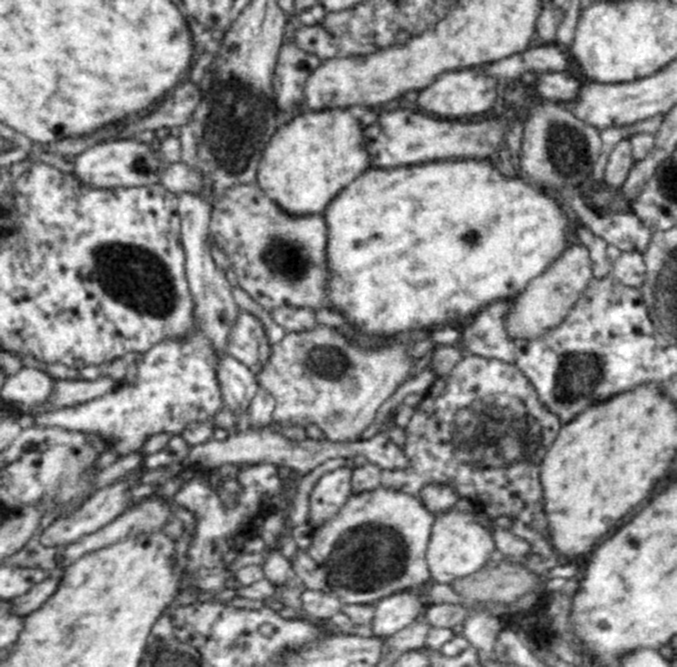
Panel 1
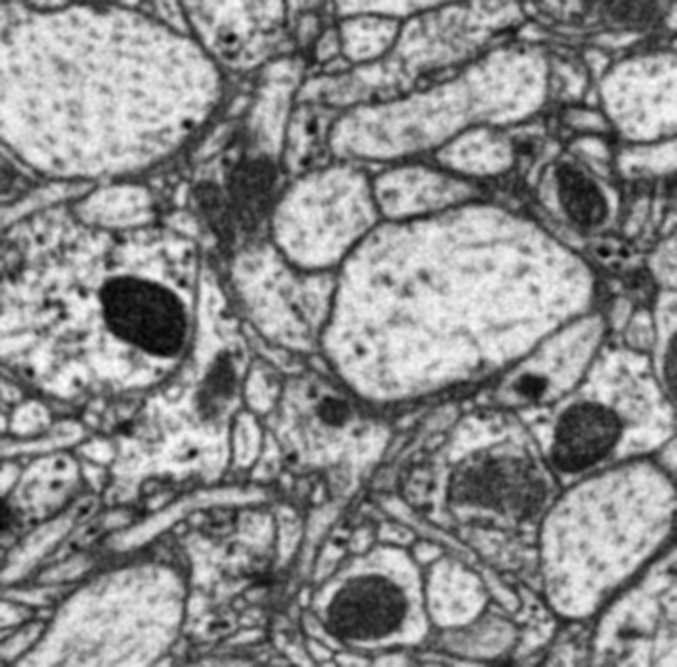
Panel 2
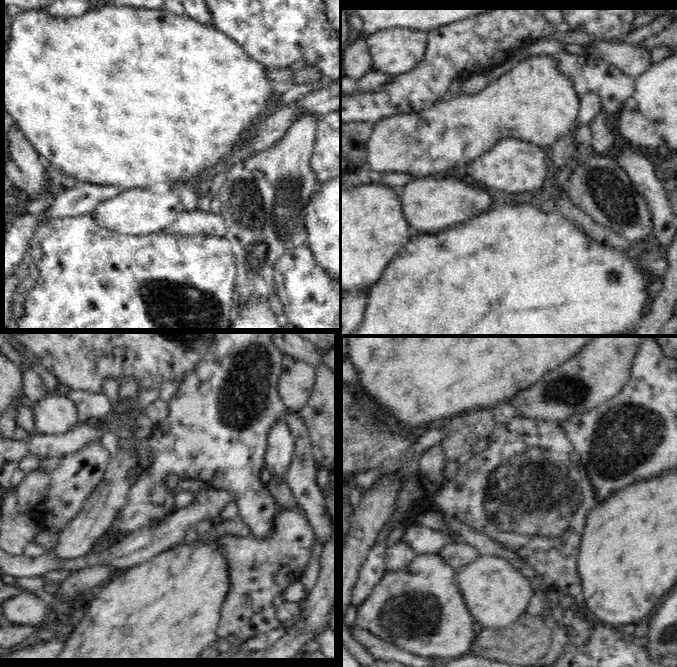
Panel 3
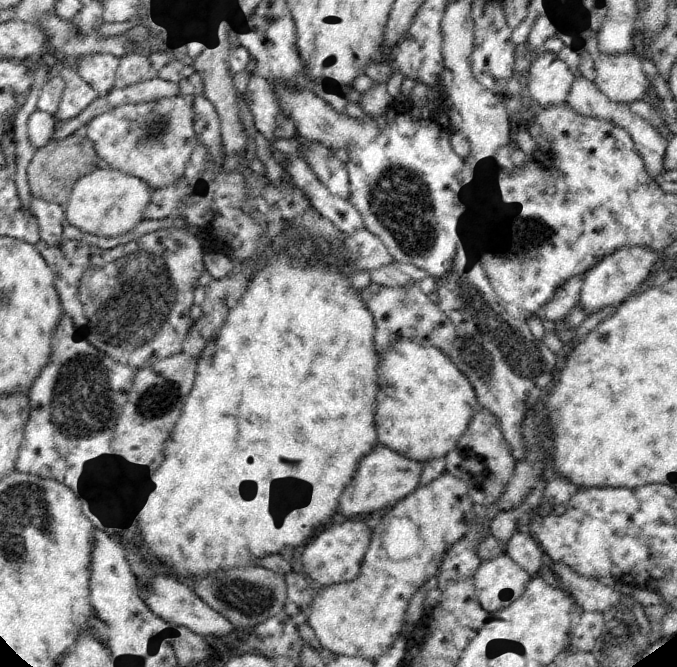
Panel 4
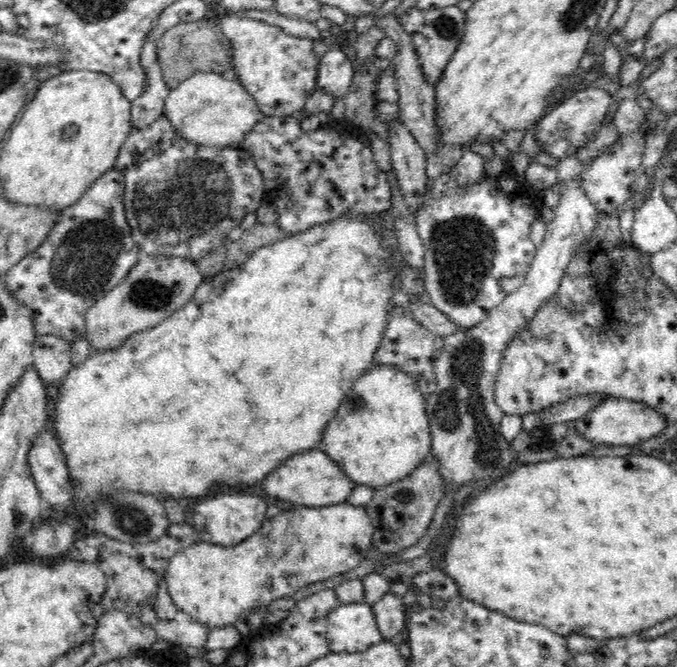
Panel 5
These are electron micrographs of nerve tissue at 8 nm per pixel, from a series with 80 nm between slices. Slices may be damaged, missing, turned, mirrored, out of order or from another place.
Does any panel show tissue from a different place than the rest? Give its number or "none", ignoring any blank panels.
none

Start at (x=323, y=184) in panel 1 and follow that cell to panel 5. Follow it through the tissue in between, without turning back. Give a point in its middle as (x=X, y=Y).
(x=379, y=433)

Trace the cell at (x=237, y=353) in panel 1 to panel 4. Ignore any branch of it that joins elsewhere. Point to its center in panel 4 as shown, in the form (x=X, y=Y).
(x=364, y=251)

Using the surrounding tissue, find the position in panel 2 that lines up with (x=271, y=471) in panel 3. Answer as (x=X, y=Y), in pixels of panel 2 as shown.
(x=238, y=474)

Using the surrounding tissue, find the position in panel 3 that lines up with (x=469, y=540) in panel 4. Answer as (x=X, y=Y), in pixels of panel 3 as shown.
(x=393, y=103)

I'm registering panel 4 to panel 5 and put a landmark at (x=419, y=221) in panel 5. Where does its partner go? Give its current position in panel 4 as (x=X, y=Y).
(x=350, y=195)

